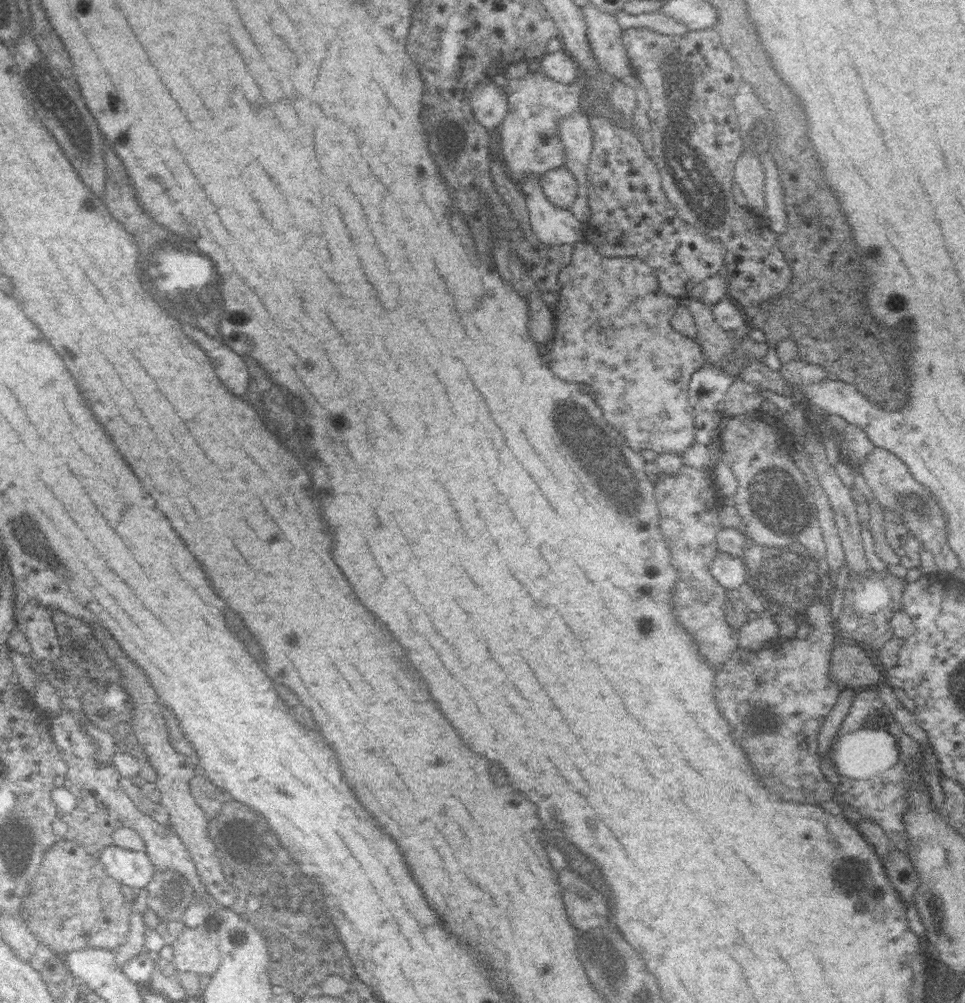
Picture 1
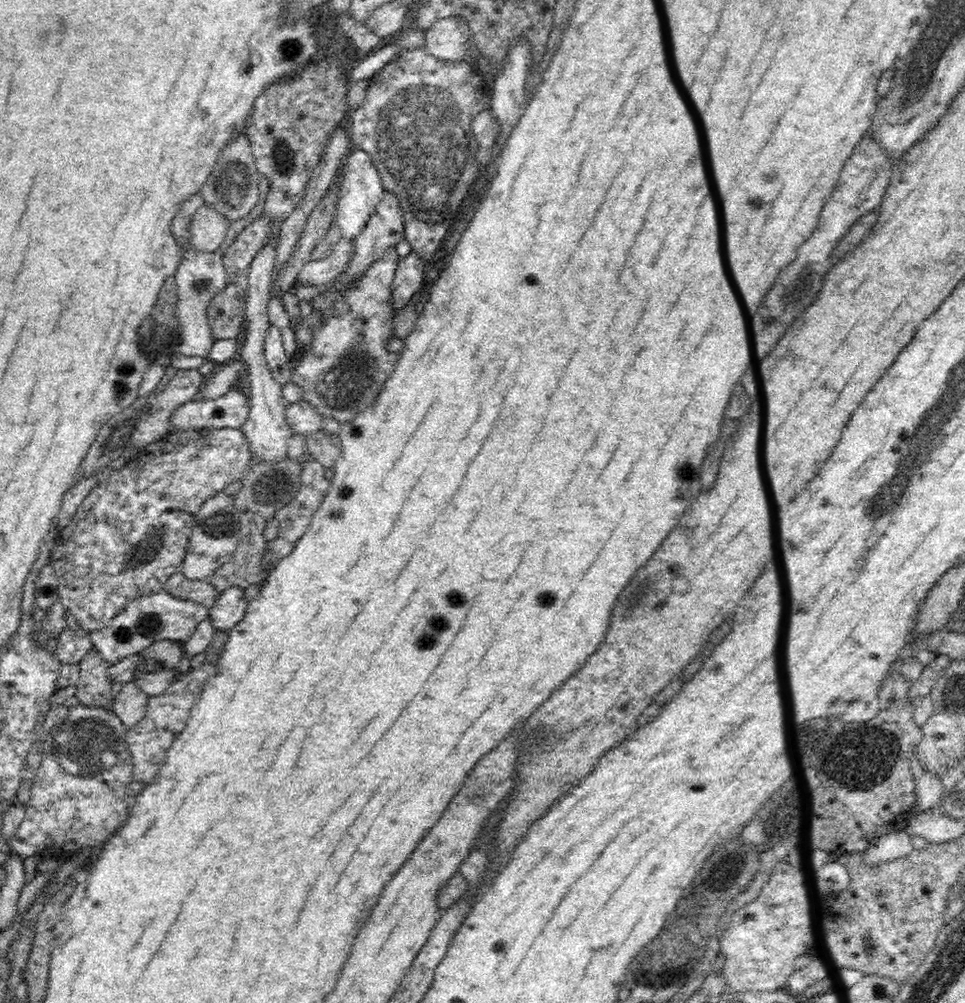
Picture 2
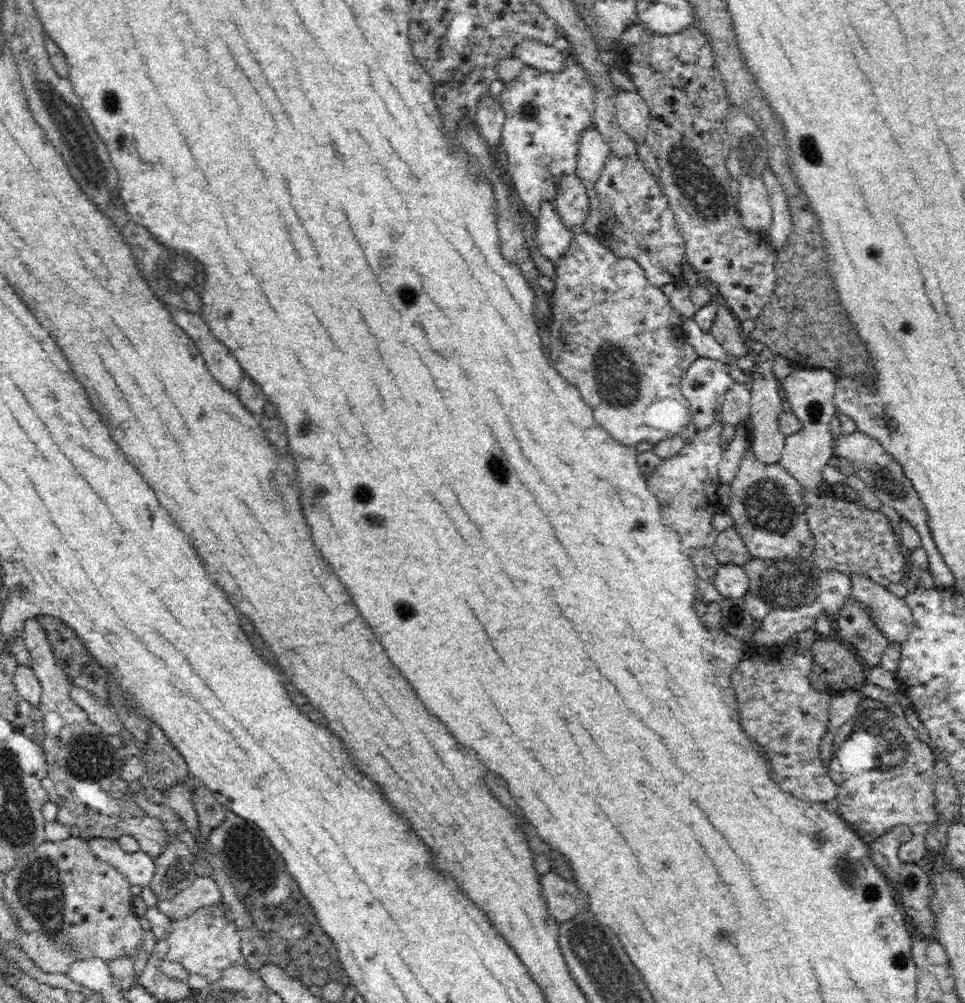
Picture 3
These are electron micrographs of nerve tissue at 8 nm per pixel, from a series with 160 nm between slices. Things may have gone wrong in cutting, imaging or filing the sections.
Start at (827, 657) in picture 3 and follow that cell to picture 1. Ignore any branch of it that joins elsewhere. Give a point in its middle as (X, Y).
(849, 666)

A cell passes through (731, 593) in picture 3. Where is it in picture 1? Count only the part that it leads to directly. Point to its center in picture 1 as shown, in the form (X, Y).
(730, 571)

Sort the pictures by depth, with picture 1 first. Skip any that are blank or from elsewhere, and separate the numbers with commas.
1, 3, 2

